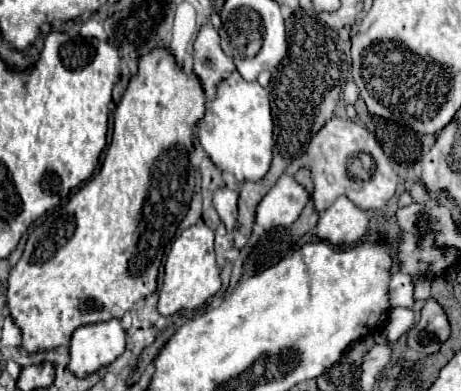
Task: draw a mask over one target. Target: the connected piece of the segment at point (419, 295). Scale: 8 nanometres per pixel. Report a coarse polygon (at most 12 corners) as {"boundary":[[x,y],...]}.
{"boundary":[[419,279],[414,284],[415,300],[430,297],[431,281]]}

